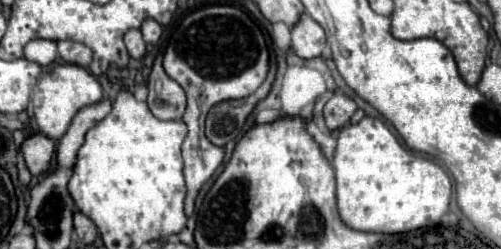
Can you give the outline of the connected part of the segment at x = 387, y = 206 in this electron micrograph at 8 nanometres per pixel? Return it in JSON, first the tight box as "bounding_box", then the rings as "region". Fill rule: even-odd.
{"bounding_box":[332,117,452,233],"region":[[[364,117],[356,125],[340,129],[332,167],[336,173],[336,199],[340,219],[356,231],[406,233],[436,225],[448,211],[452,183],[446,171],[408,151],[384,121]]]}

